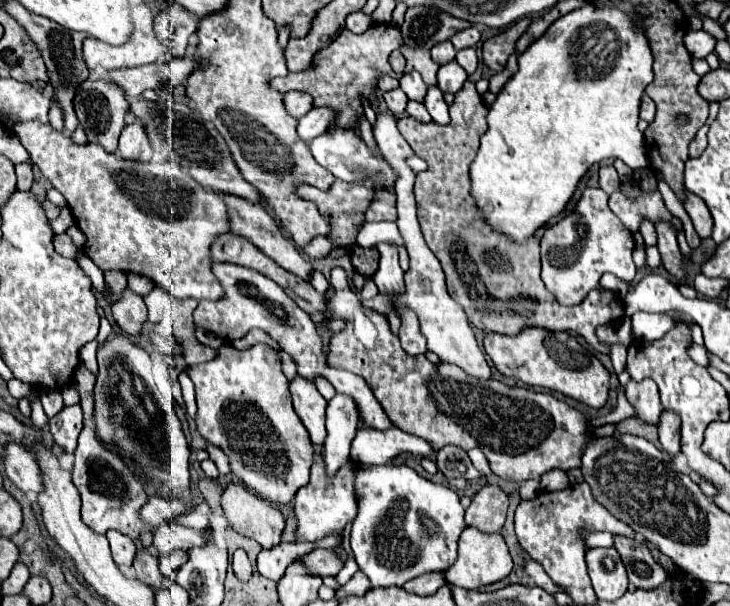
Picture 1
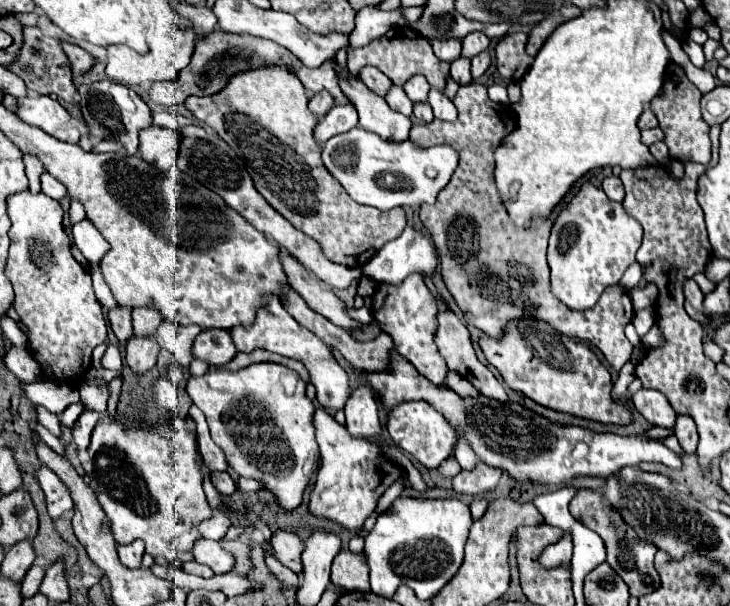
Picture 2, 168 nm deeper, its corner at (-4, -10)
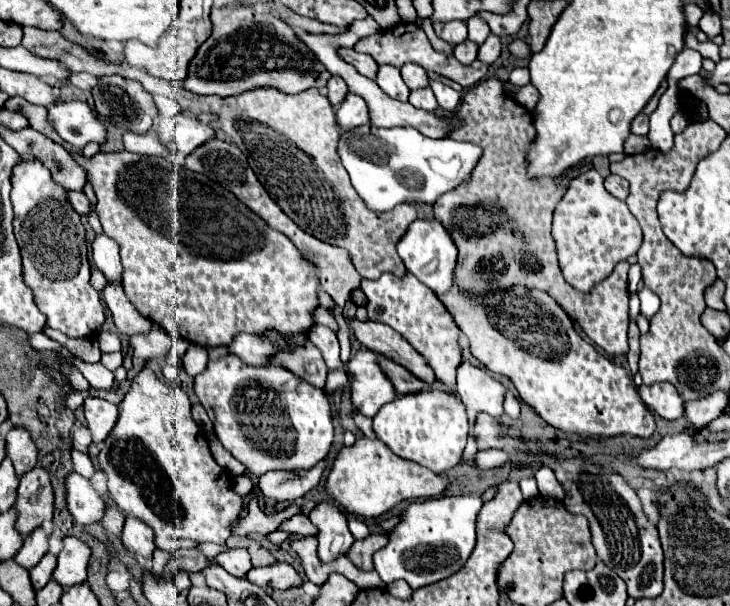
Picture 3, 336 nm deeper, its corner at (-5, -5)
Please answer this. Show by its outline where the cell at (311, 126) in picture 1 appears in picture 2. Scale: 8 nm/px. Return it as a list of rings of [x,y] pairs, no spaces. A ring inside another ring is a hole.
[[[333,105],[333,109],[319,121],[315,129],[315,139],[319,143],[325,143],[327,139],[339,133],[347,133],[357,125],[359,125],[359,119],[353,105]]]

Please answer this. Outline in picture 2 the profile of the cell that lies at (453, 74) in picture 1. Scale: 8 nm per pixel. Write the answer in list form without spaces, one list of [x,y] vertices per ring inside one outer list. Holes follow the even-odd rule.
[[[455,59],[451,63],[451,77],[459,83],[459,85],[467,85],[471,83],[471,61],[469,59]]]

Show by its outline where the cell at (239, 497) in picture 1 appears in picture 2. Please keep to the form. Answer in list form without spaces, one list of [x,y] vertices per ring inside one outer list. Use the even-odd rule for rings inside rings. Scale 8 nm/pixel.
[[[279,531],[269,539],[277,559],[287,565],[291,571],[295,571],[297,575],[303,573],[303,563],[301,563],[301,553],[303,553],[303,541],[295,535],[295,533],[287,533],[287,531]]]

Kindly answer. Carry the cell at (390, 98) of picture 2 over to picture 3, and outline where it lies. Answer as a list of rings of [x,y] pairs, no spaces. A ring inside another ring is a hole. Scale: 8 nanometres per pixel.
[[[380,66],[378,68],[378,76],[376,76],[376,84],[392,98],[400,100],[400,102],[408,102],[408,86],[404,84],[400,70],[392,68],[392,66]]]

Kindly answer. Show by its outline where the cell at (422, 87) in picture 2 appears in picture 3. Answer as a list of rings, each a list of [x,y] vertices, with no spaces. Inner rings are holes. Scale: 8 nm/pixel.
[[[408,62],[408,64],[402,66],[400,72],[402,72],[402,78],[404,78],[404,82],[406,82],[406,86],[408,86],[410,90],[418,90],[418,88],[426,88],[426,86],[428,86],[428,74],[426,74],[426,70],[424,70],[422,66],[418,66],[418,64]]]

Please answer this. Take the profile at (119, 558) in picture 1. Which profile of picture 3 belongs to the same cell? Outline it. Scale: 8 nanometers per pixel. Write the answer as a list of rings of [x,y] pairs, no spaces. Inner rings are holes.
[[[126,518],[122,542],[130,552],[134,552],[142,558],[150,558],[156,548],[152,542],[152,530],[148,526],[144,526],[144,522],[136,522],[136,518]]]

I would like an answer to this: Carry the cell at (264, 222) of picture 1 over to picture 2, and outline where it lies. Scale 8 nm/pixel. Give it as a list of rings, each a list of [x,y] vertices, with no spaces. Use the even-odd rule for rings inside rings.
[[[281,253],[281,263],[289,277],[291,287],[305,299],[305,303],[313,311],[327,317],[333,325],[339,325],[345,331],[361,329],[361,323],[355,321],[353,317],[349,317],[349,313],[345,311],[343,301],[325,283],[321,283],[311,271],[303,269],[303,265],[295,261],[295,257]]]

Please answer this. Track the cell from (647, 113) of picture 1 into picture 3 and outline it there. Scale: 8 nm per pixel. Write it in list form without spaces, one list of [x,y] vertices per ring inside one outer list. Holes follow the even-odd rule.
[[[640,112],[634,120],[632,120],[632,134],[648,134],[648,124],[650,124],[650,116]]]

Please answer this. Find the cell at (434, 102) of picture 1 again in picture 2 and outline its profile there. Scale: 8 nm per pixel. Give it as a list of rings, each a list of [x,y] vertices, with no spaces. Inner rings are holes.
[[[431,87],[429,91],[429,105],[433,107],[433,113],[441,121],[455,121],[457,119],[457,109],[451,99],[447,99],[437,87]]]

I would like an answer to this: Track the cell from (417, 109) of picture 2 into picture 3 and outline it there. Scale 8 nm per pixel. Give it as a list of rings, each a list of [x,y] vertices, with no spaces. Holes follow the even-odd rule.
[[[430,88],[410,92],[410,104],[416,106],[416,108],[422,108],[422,110],[428,110],[428,112],[436,112],[438,110],[436,98],[434,98],[434,94],[432,94]]]

